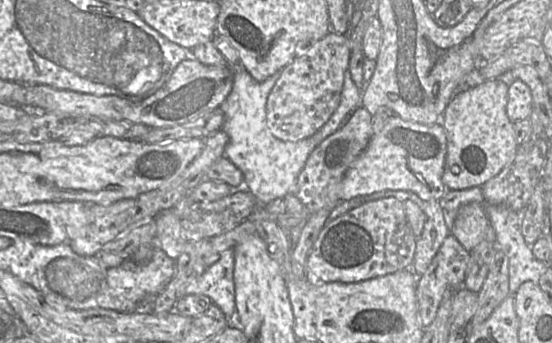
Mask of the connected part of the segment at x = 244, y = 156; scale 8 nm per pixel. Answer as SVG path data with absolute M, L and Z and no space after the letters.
M239 65L233 66L233 85L230 94L221 104L224 114L222 128L229 141L224 155L242 172L244 185L256 197L260 205L282 198L289 194L297 194L297 178L302 171L310 153L326 137L336 132L349 115L361 106L360 90L354 83L350 71L344 74L344 83L338 107L314 135L299 141L283 141L276 138L269 130L266 119L266 102L270 91L278 80L281 71L277 71L267 79L258 82L248 71Z

